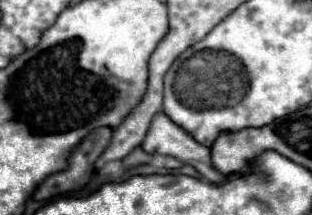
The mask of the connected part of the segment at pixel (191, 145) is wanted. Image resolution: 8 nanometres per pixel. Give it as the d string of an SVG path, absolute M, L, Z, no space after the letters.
M156 113L148 127L148 135L142 143L142 149L148 153L160 153L180 159L182 163L192 165L212 183L222 183L224 175L212 169L210 149L200 145L192 135L180 129L174 121L170 121L164 113Z

